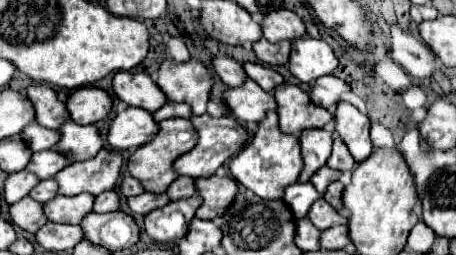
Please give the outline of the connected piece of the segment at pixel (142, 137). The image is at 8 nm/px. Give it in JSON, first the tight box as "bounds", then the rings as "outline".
{"bounds":[108,107,160,151],"outline":[[[128,107],[122,113],[118,113],[116,119],[112,121],[108,143],[116,151],[138,149],[144,143],[148,143],[158,133],[158,129],[160,127],[154,121],[152,113],[138,107]]]}

